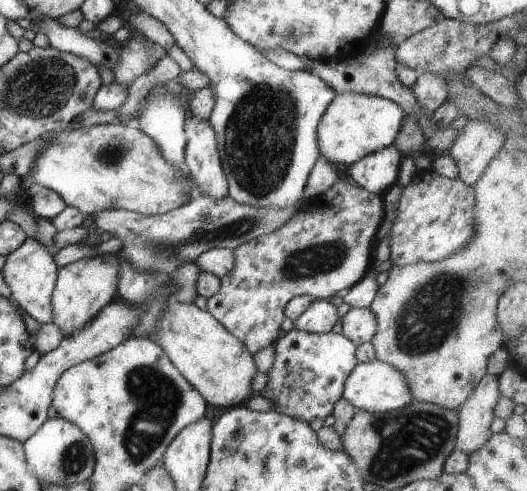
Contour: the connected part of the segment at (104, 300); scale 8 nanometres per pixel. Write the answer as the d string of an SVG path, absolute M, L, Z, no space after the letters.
M110 254L81 258L60 268L51 291L51 323L58 326L61 337L86 325L114 298L119 280L119 261Z

